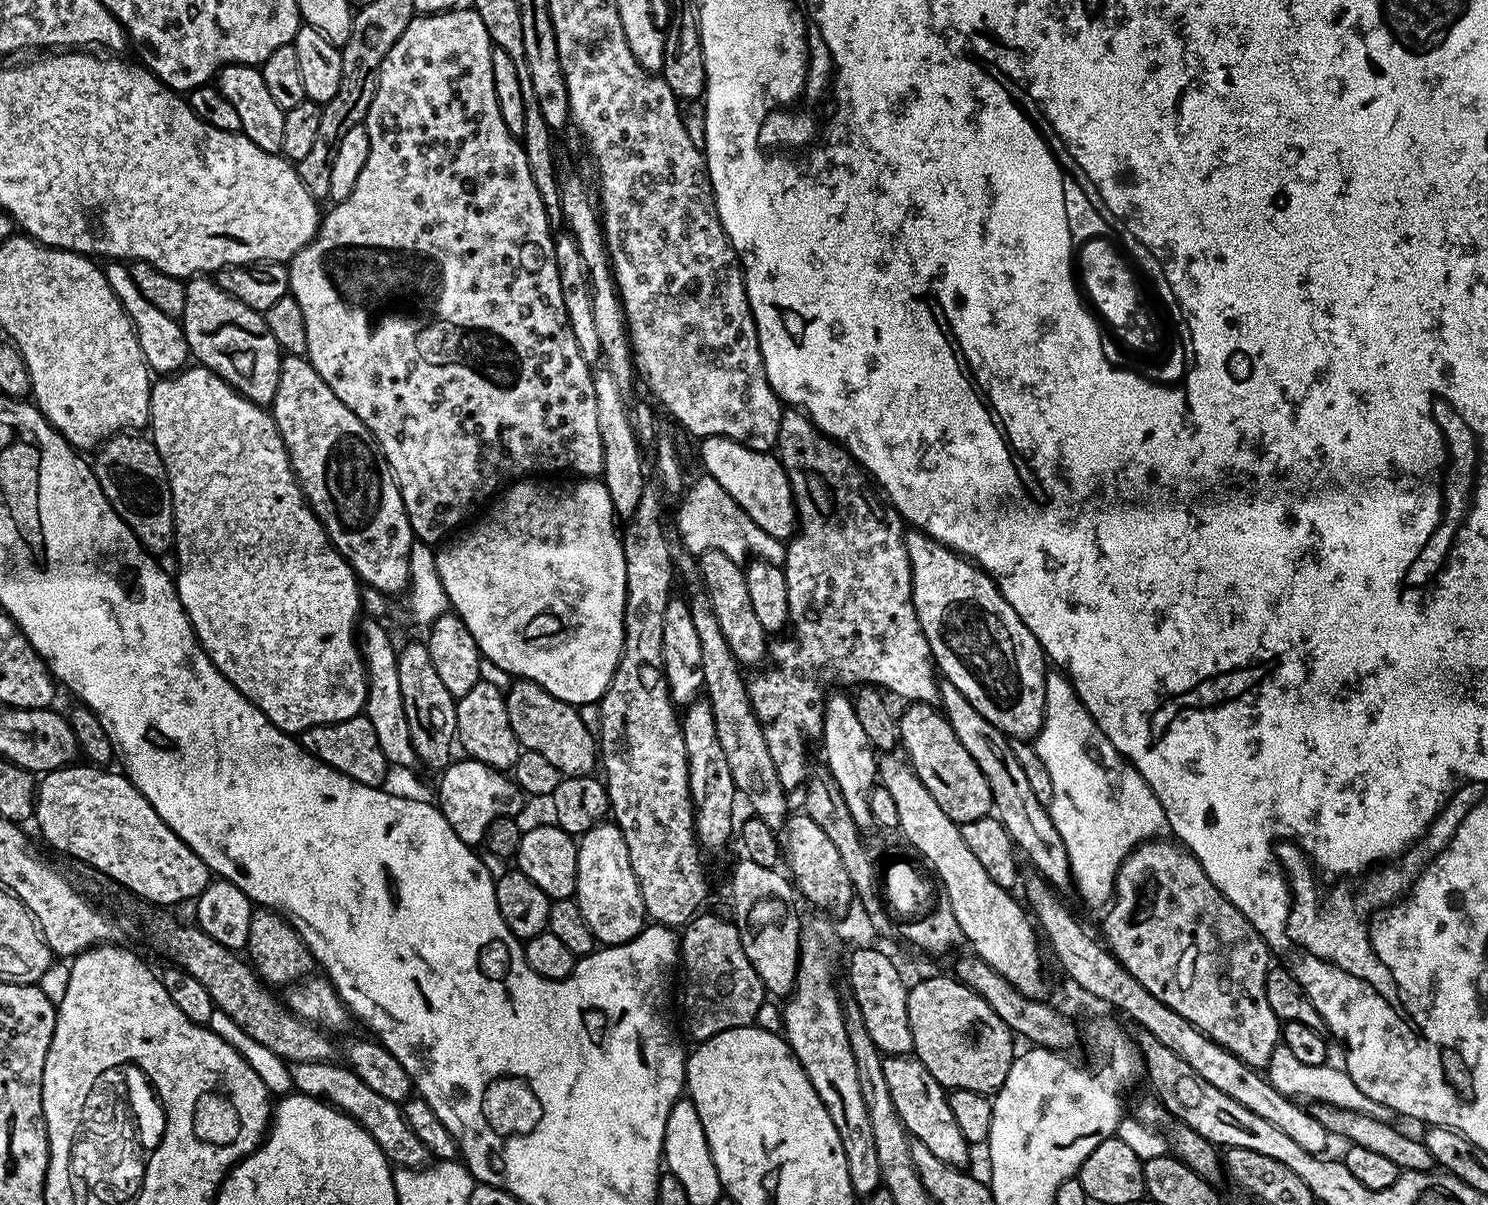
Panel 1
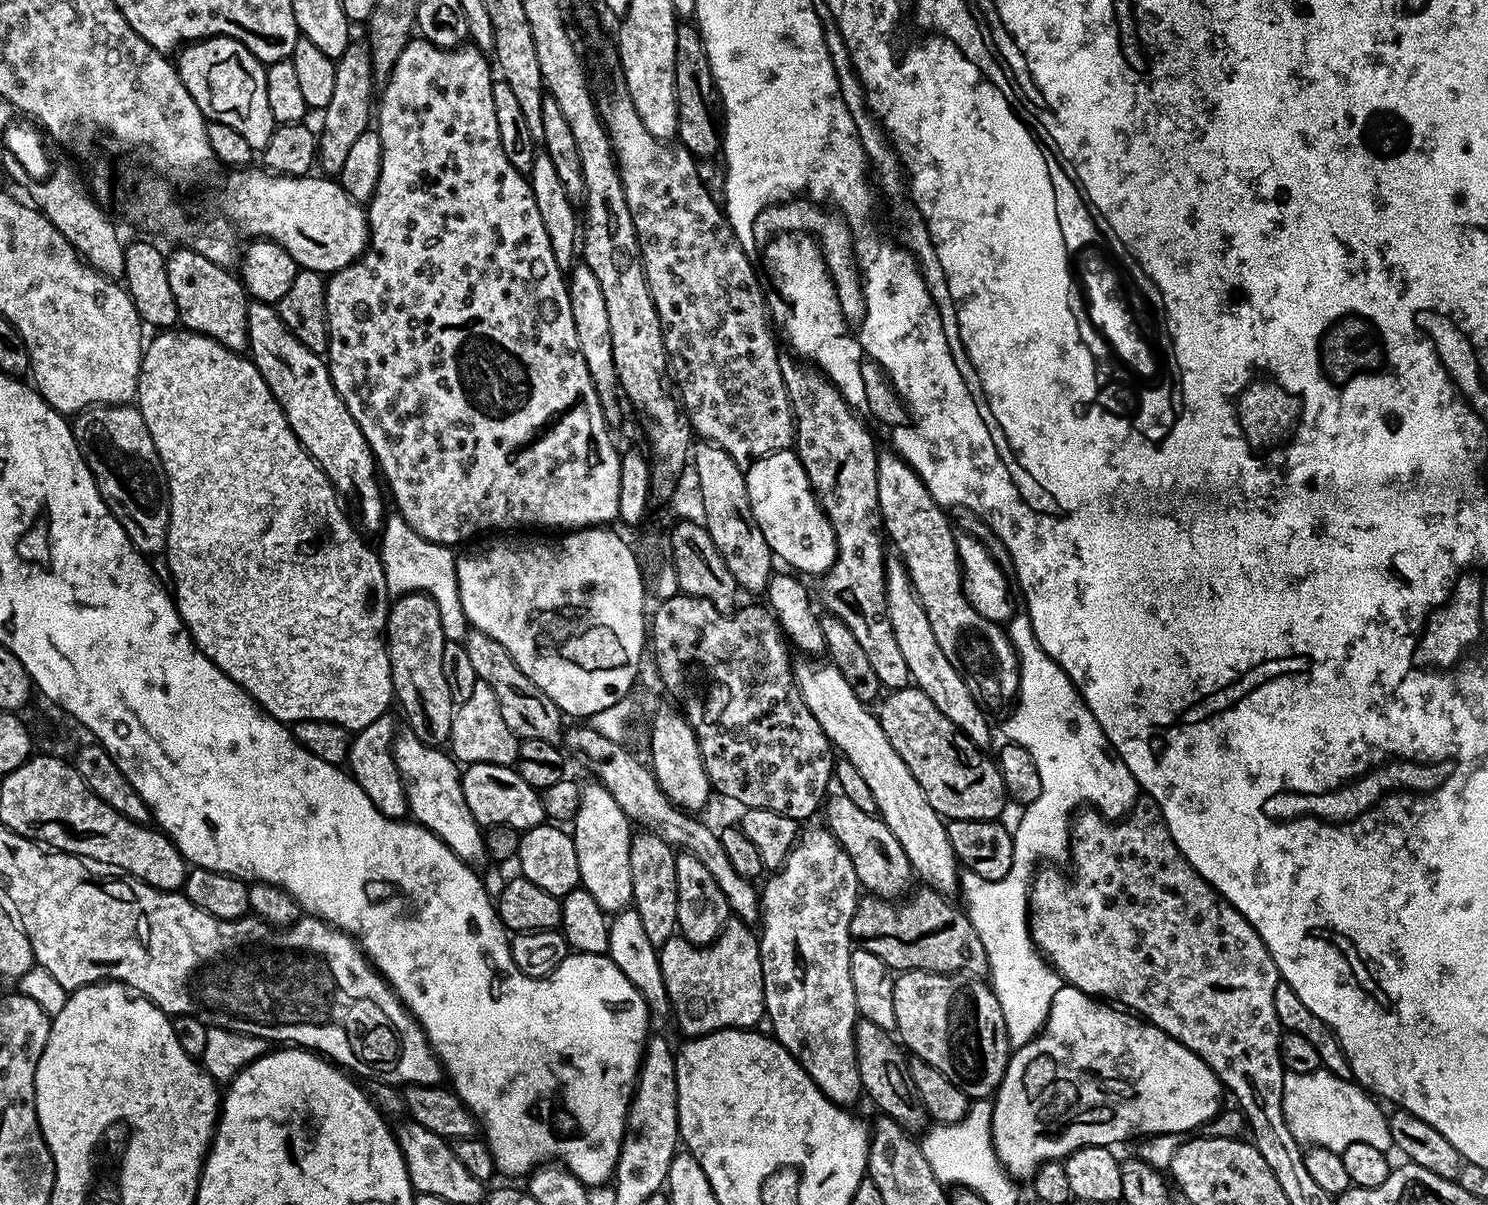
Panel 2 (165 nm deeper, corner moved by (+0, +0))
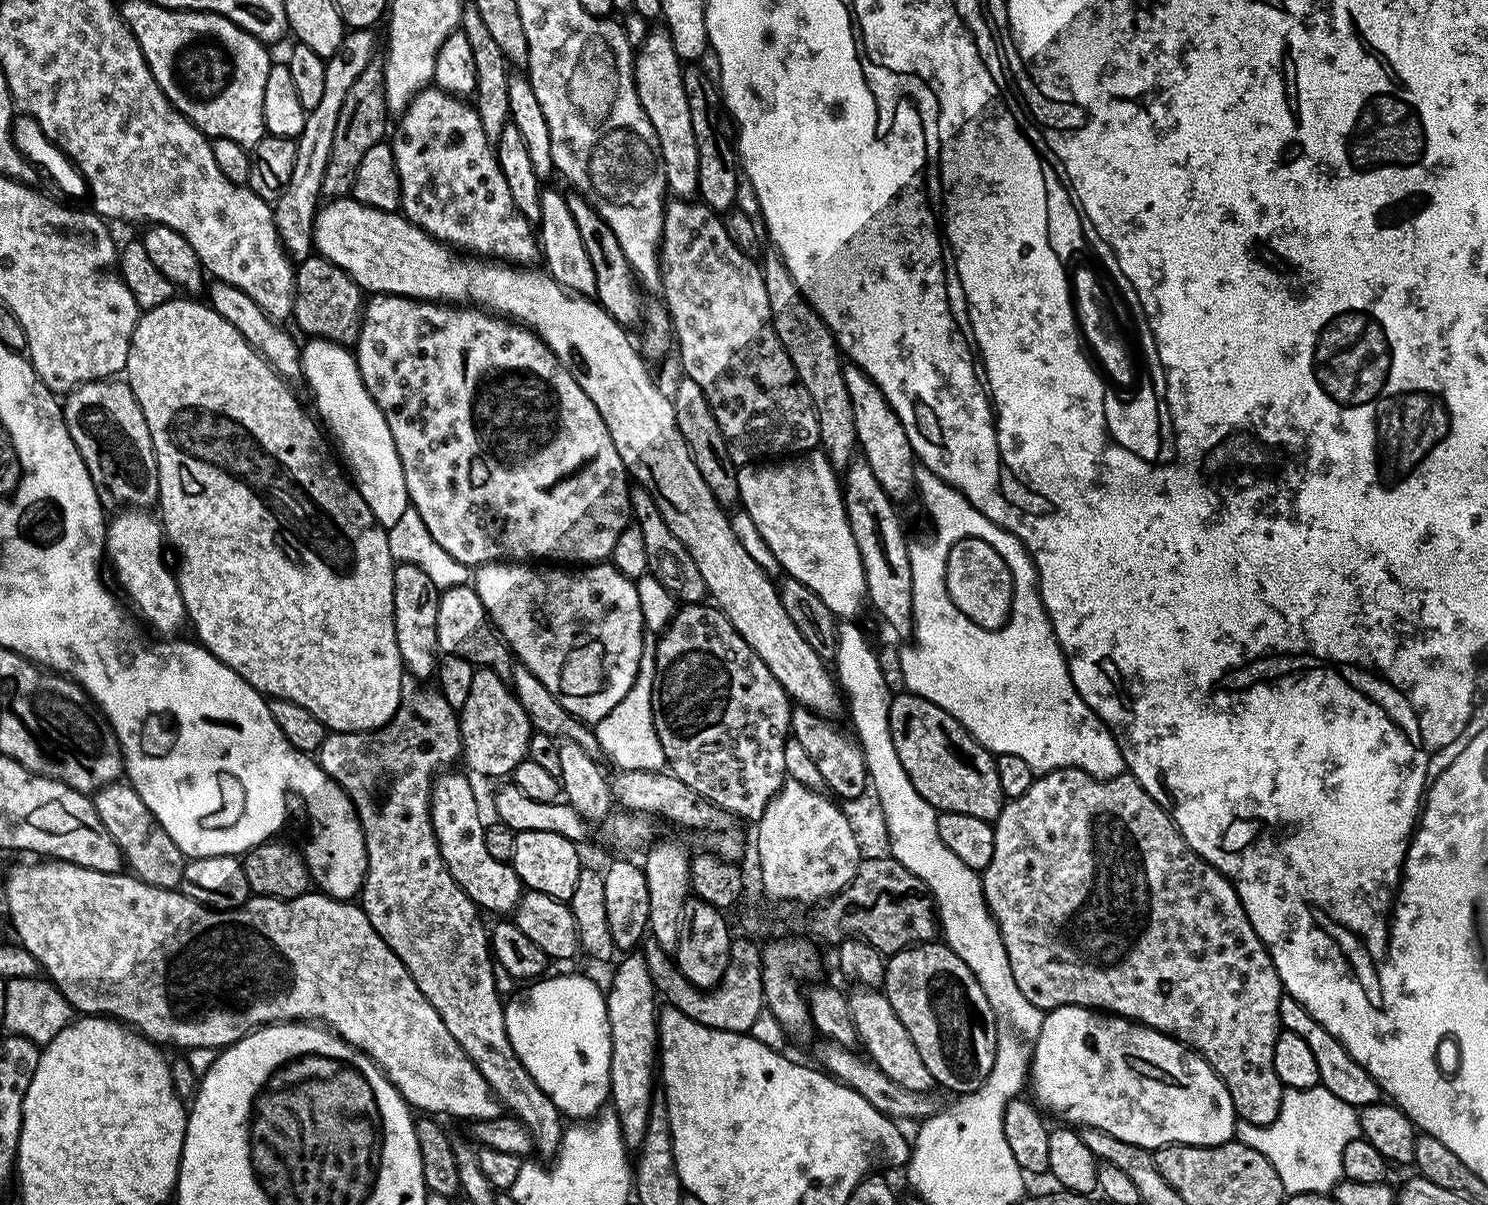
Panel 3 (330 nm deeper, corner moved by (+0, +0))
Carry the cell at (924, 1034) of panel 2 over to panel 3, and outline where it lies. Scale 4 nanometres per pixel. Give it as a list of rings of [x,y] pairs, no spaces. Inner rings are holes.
[[[921,942],[904,948],[900,952],[891,953],[884,966],[884,997],[894,1006],[894,1014],[902,1018],[902,1026],[906,1026],[906,1034],[910,1034],[914,1046],[918,1046],[918,1054],[922,1054],[922,1062],[926,1062],[933,1081],[940,1084],[952,1094],[963,1094],[978,1090],[986,1082],[996,1057],[996,1037],[998,1035],[998,1017],[978,978],[954,954],[954,950],[943,942]]]

